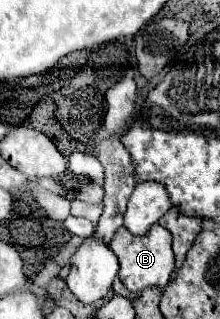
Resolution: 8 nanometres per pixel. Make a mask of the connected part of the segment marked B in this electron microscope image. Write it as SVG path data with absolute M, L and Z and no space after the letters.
M155 224L145 236L135 236L121 226L115 232L115 238L111 238L109 248L119 258L119 264L121 264L119 280L125 284L129 292L143 292L145 288L151 288L151 286L157 286L159 290L163 290L163 286L167 286L171 272L175 268L175 254L171 250L171 234L163 226Z

